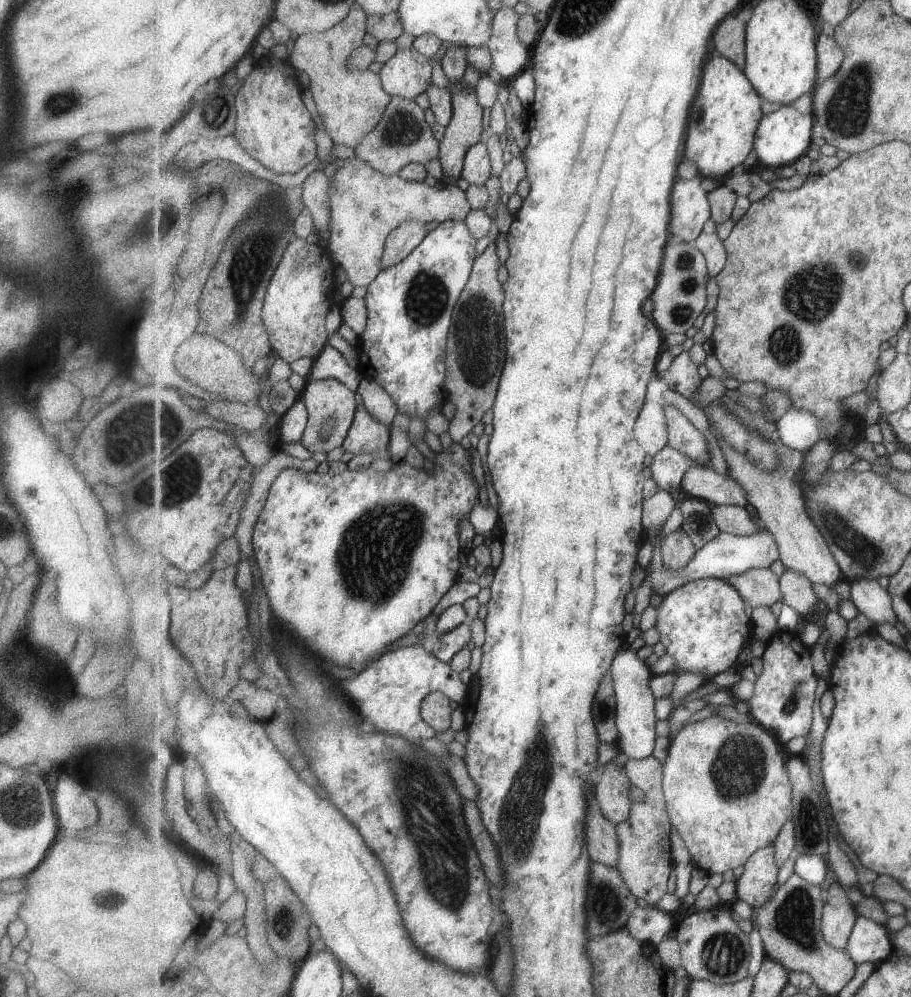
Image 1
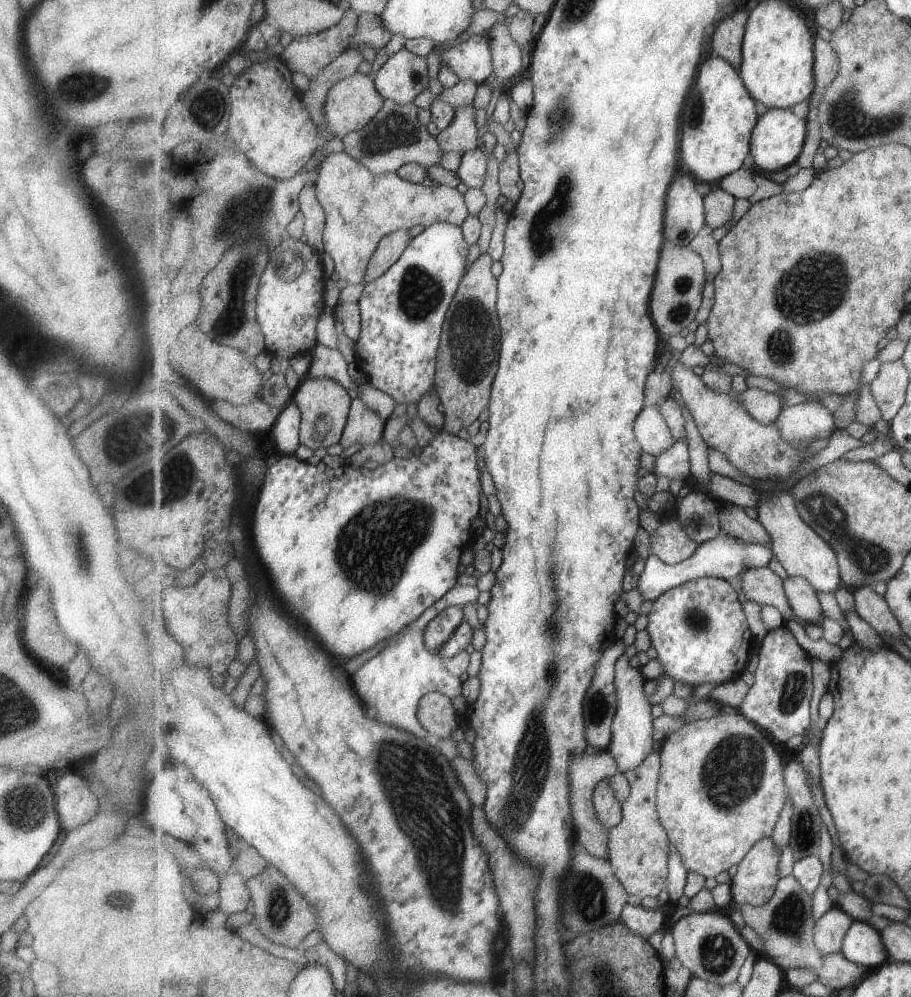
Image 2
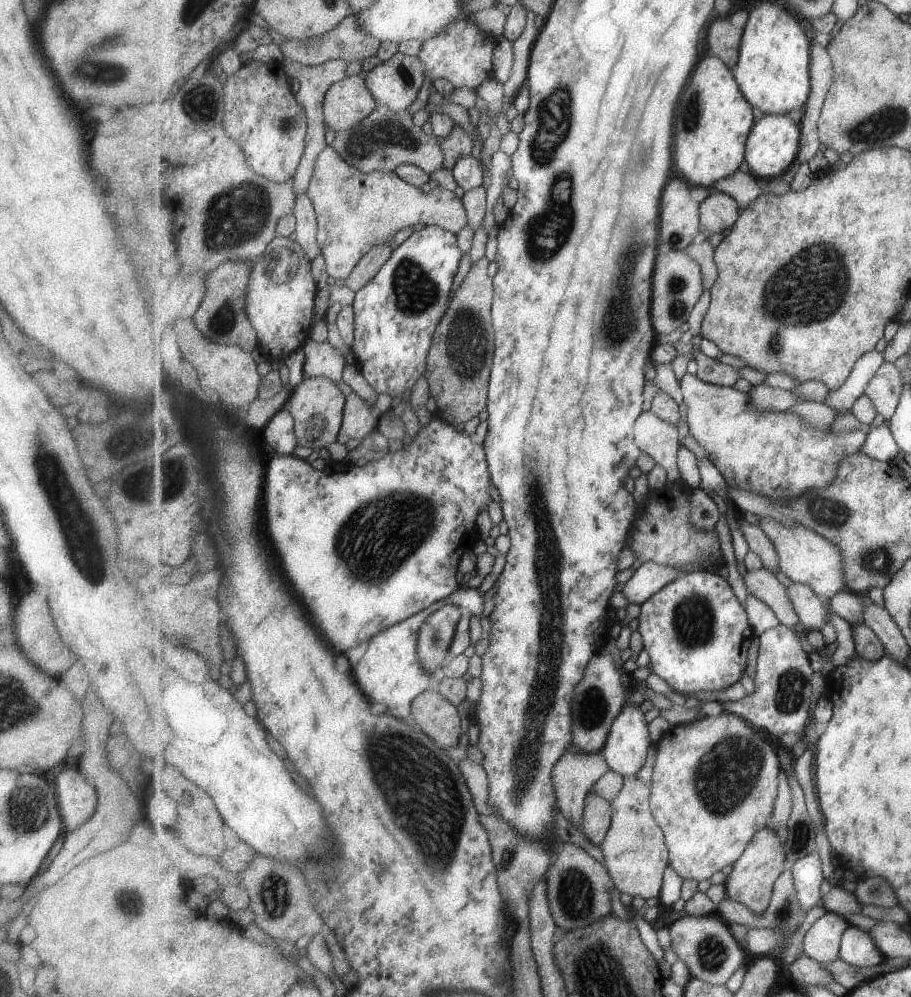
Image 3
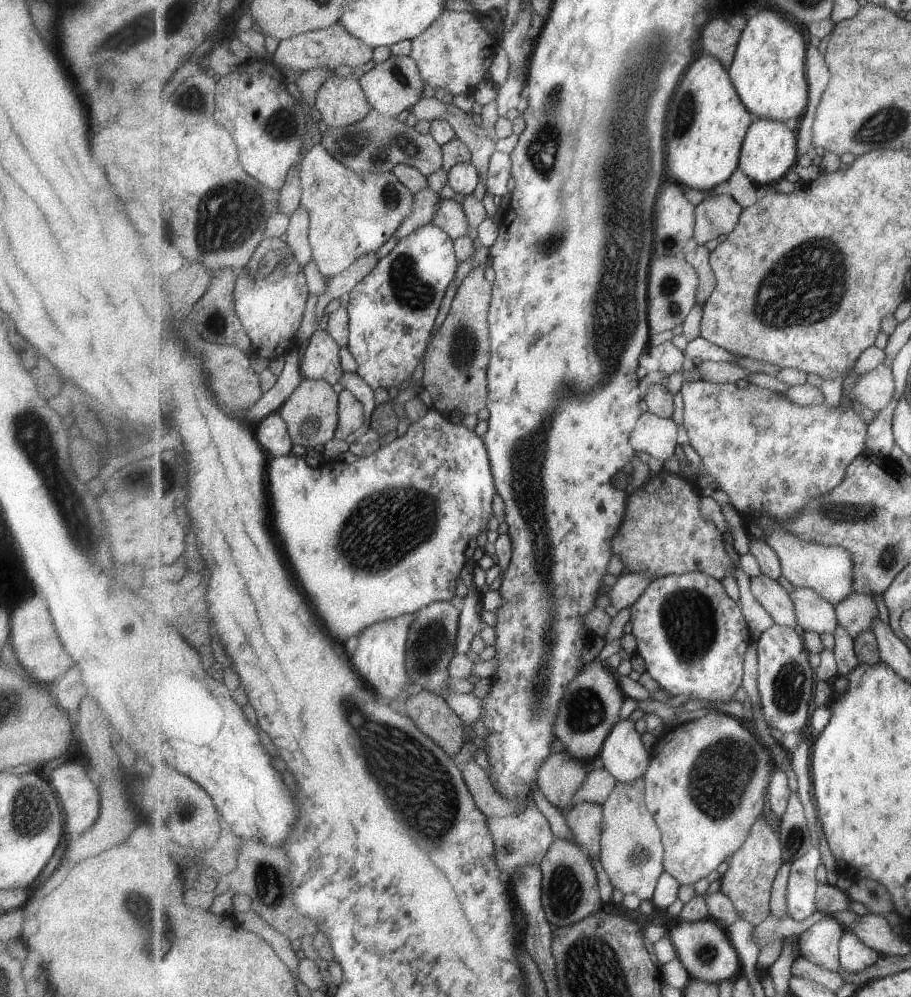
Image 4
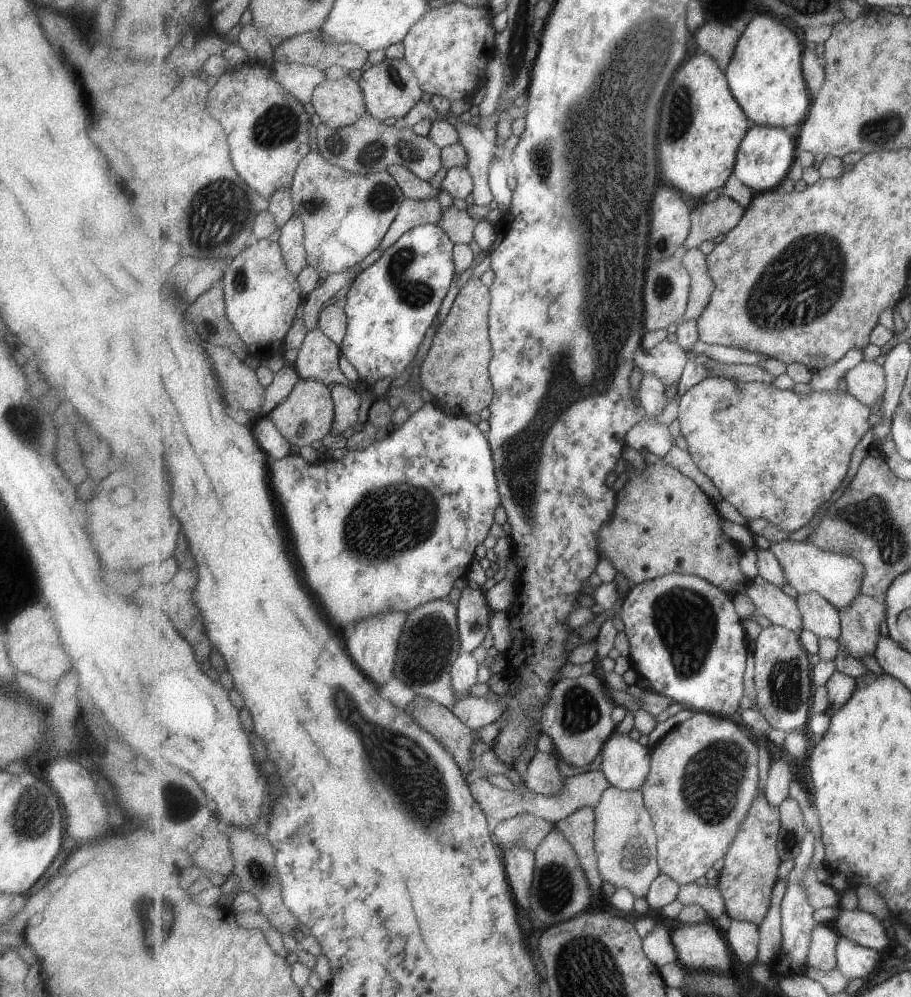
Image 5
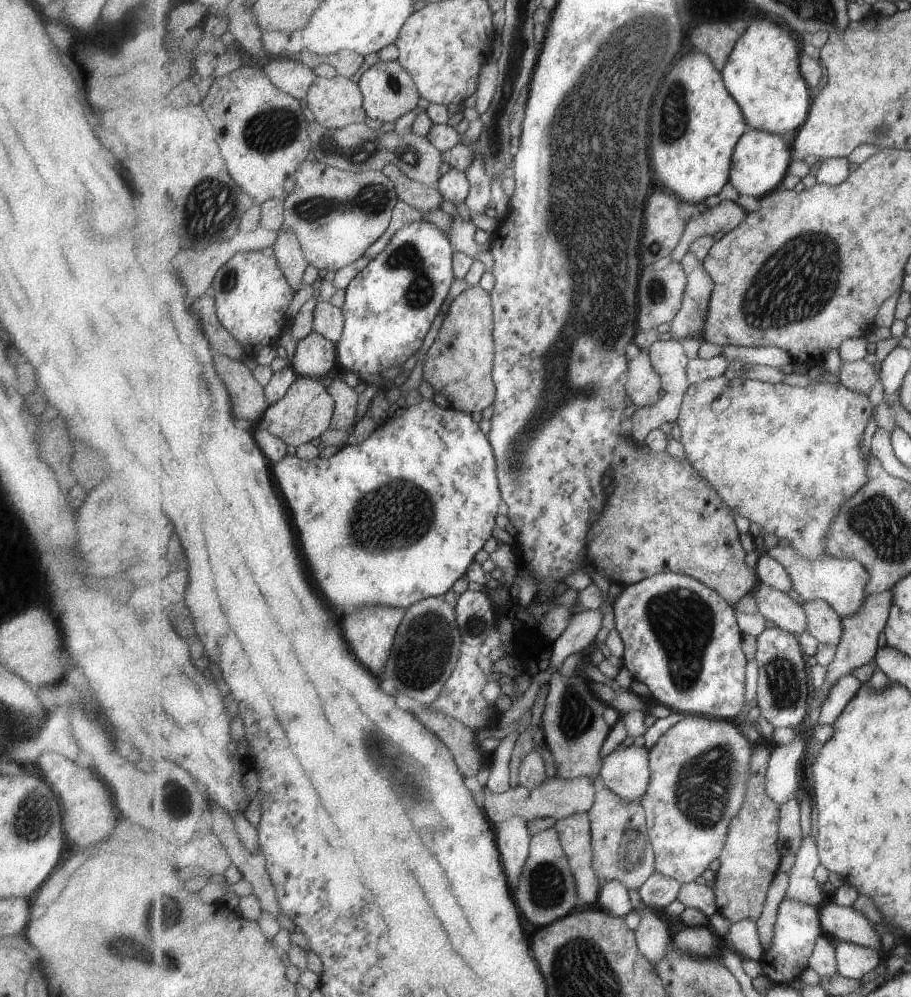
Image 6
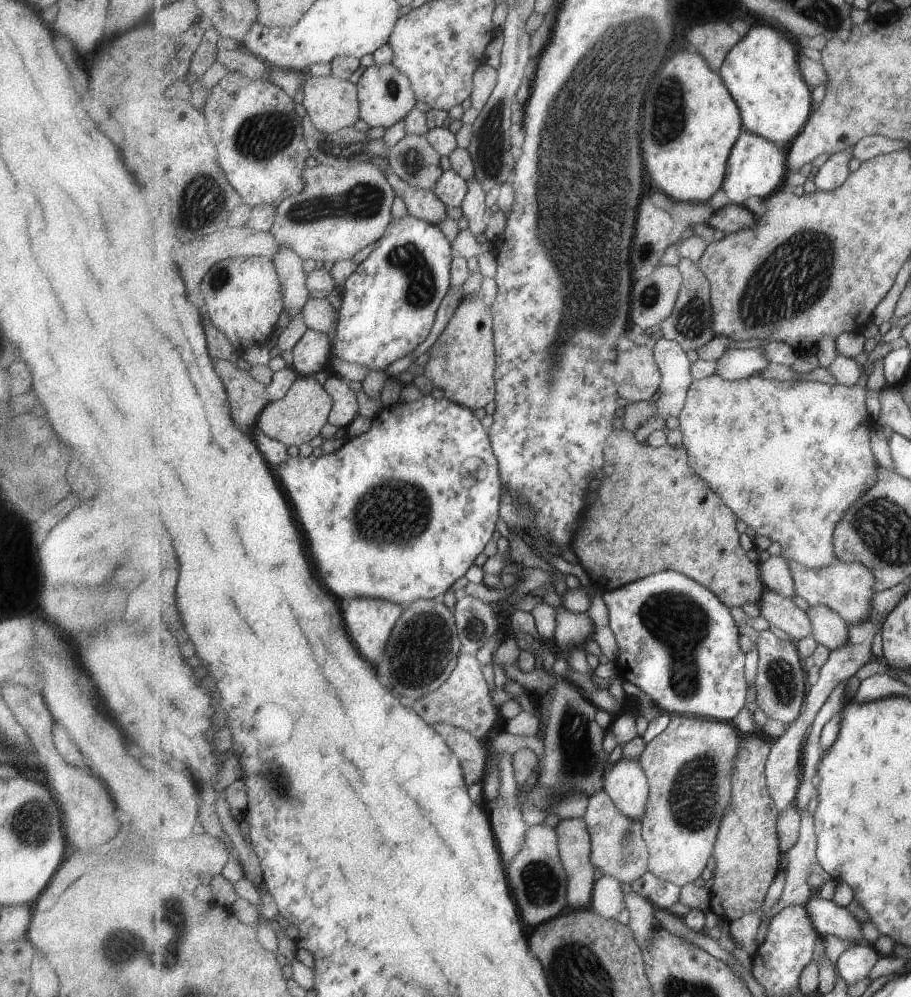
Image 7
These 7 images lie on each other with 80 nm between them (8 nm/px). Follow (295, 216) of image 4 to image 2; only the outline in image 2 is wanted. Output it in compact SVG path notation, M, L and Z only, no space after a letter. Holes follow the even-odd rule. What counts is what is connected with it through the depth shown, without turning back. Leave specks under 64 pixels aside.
M310 181L300 195L300 206L306 217L305 237L307 243L319 254L325 252L324 233L326 230L326 211L317 197L316 182Z

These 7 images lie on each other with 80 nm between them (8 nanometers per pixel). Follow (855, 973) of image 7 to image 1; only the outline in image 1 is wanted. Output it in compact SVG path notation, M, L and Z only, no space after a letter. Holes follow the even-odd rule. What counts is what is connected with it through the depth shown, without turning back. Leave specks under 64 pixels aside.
M860 916L847 942L847 952L857 964L872 962L875 966L895 953L890 931L881 923Z

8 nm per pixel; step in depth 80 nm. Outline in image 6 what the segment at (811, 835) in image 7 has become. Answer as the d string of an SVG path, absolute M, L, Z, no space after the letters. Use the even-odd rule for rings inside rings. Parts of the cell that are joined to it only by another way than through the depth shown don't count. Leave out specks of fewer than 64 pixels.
M813 836L804 837L801 848L795 856L795 866L788 874L790 885L786 898L806 902L819 908L827 900L831 900L832 895L825 893L815 878L815 870L821 864L821 859Z

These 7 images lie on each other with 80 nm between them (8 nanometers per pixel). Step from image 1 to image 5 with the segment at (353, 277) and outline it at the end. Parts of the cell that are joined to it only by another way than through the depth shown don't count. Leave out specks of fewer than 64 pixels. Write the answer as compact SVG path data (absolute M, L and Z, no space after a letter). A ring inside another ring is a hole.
M311 151L301 162L300 166L297 167L296 175L294 178L292 187L292 197L295 205L294 216L301 217L304 222L304 243L308 254L308 264L317 272L338 273L347 269L355 267L359 264L363 258L367 258L375 248L378 248L384 238L387 236L389 229L392 227L393 221L400 214L400 210L404 200L407 199L404 190L400 187L398 180L392 174L389 174L387 170L381 171L380 173L373 173L362 175L359 173L352 173L351 171L345 170L344 168L331 164L320 152ZM454 205L444 209L442 220L438 224L453 239L455 244L471 244L478 222L467 212Z

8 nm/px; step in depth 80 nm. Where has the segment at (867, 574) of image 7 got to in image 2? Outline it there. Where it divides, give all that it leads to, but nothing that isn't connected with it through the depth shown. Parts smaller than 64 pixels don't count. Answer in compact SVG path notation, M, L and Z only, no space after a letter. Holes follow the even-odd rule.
M779 493L776 498L769 500L766 494L766 498L759 502L757 509L758 520L771 536L775 557L788 576L809 580L817 592L836 593L843 585L837 552L801 518L793 496L789 493Z

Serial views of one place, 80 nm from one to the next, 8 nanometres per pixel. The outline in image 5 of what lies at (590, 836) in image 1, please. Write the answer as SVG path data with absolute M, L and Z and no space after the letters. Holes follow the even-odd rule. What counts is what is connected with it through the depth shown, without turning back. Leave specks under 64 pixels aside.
M537 752L523 774L525 786L536 793L558 795L563 790L566 778L561 776L557 760L561 758L554 752Z

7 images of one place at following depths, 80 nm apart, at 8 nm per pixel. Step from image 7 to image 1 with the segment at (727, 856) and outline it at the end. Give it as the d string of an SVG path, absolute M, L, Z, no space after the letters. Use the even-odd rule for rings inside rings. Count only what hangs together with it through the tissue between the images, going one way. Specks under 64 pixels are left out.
M769 844L759 848L743 866L744 871L736 881L737 900L744 900L752 907L759 908L773 894L779 878L776 847Z

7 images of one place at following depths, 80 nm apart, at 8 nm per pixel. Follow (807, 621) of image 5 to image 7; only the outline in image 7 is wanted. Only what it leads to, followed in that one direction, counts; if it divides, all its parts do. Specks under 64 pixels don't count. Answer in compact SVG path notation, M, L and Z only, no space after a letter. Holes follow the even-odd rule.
M813 605L807 612L812 620L812 635L819 644L831 651L847 644L850 626L836 610L829 605Z

